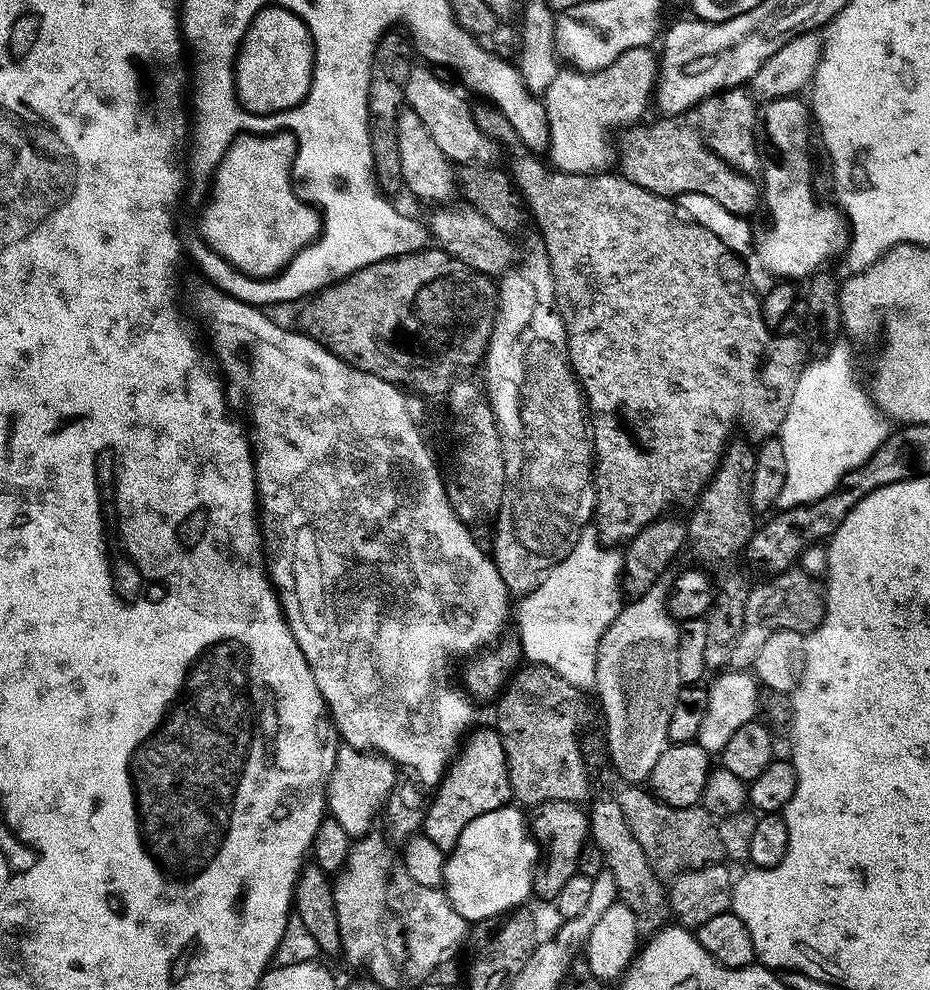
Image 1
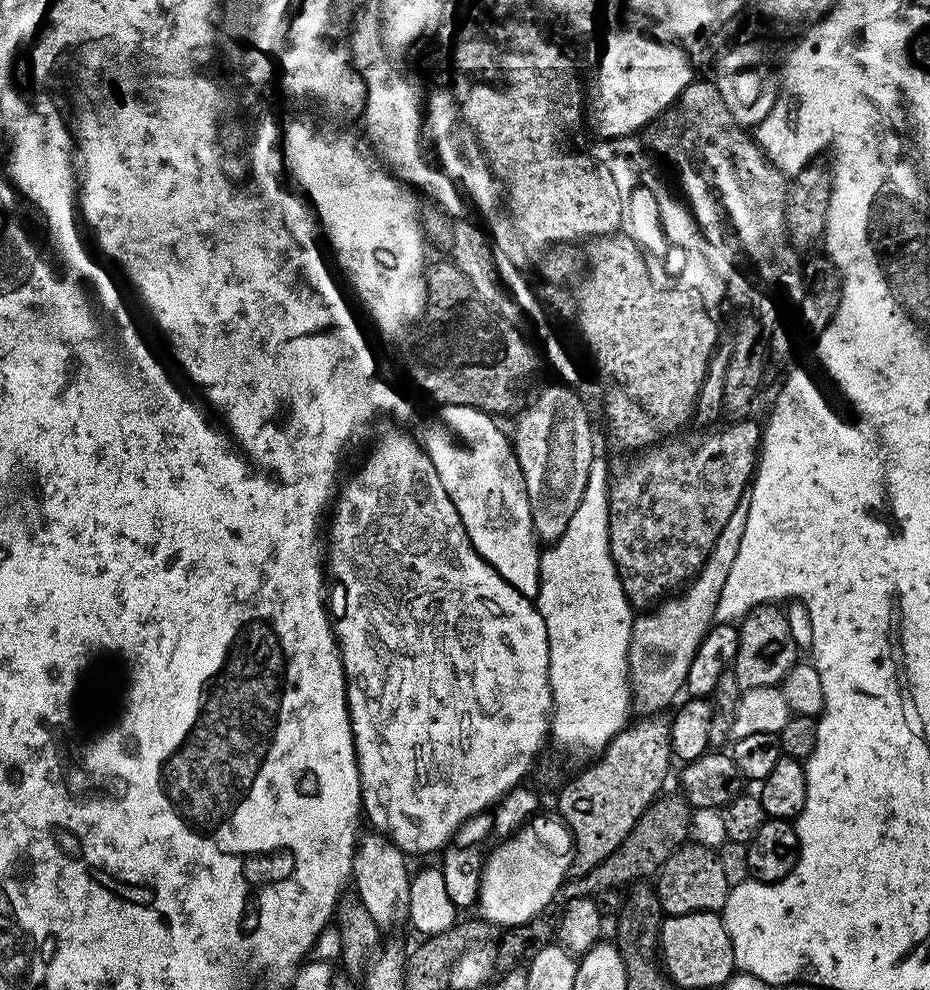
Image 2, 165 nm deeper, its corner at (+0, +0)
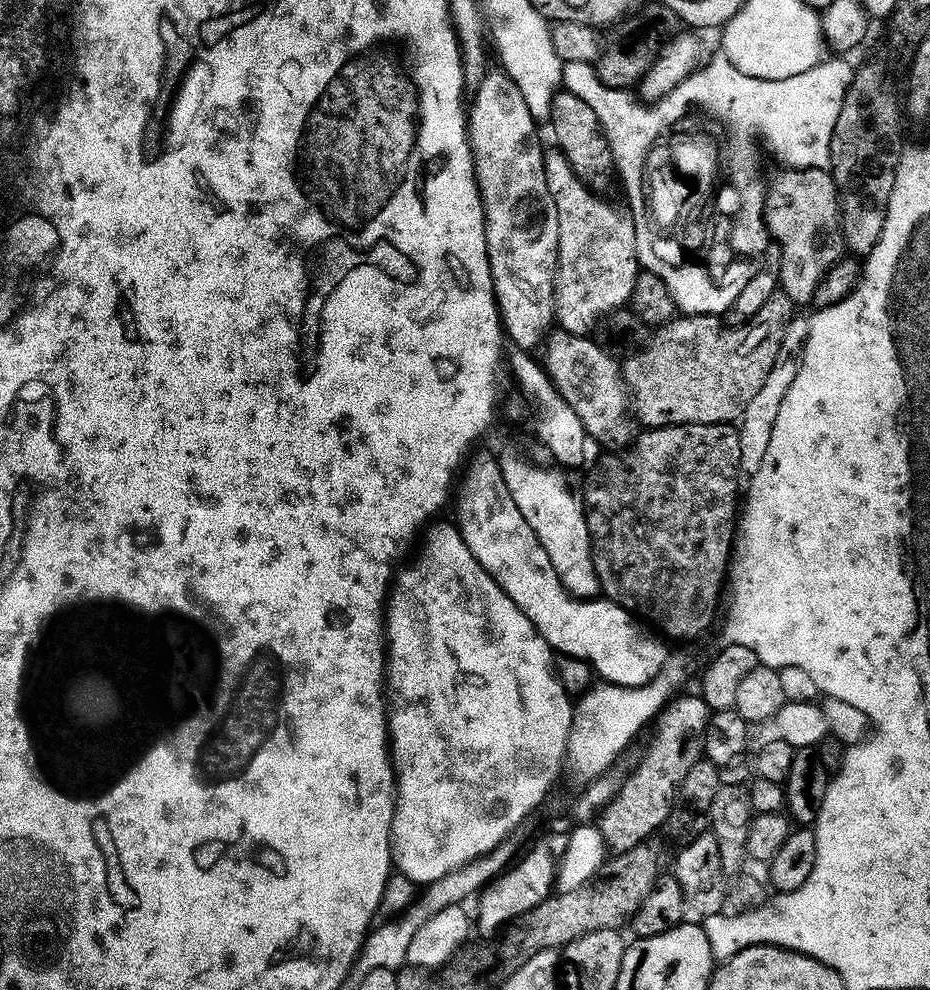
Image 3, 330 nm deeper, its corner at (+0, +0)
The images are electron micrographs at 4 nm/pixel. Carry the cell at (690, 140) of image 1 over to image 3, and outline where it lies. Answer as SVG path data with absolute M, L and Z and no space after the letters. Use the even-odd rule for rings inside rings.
M795 168L780 170L772 180L772 185L766 188L766 203L764 205L764 224L767 233L781 247L782 264L779 287L789 296L793 305L811 305L815 291L823 282L823 278L833 265L839 263L845 255L846 247L843 238L843 224L840 217L840 192L835 184L831 171L822 168Z

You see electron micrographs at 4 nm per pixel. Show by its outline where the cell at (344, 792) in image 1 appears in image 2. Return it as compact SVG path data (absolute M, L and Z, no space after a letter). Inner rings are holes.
M365 833L357 843L352 863L352 886L355 895L369 911L370 918L382 932L388 932L388 929L407 917L411 875L406 866L406 854L381 833L369 833Z

